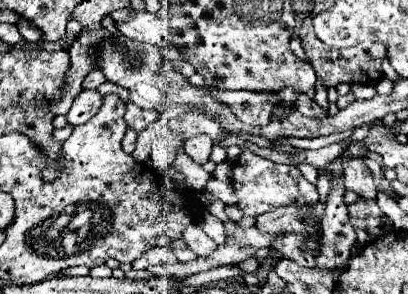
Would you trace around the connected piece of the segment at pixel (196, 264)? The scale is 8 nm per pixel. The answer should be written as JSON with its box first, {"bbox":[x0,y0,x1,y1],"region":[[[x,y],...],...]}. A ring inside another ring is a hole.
{"bbox":[167,227,277,277],"region":[[[237,227],[233,231],[233,235],[229,235],[227,241],[217,247],[215,253],[211,253],[207,257],[195,257],[189,263],[167,265],[167,273],[175,275],[175,277],[187,277],[187,275],[195,275],[195,273],[201,273],[201,271],[207,271],[213,267],[235,265],[235,263],[241,263],[241,261],[253,257],[259,249],[269,247],[275,237],[277,235],[261,233],[257,227]]]}

